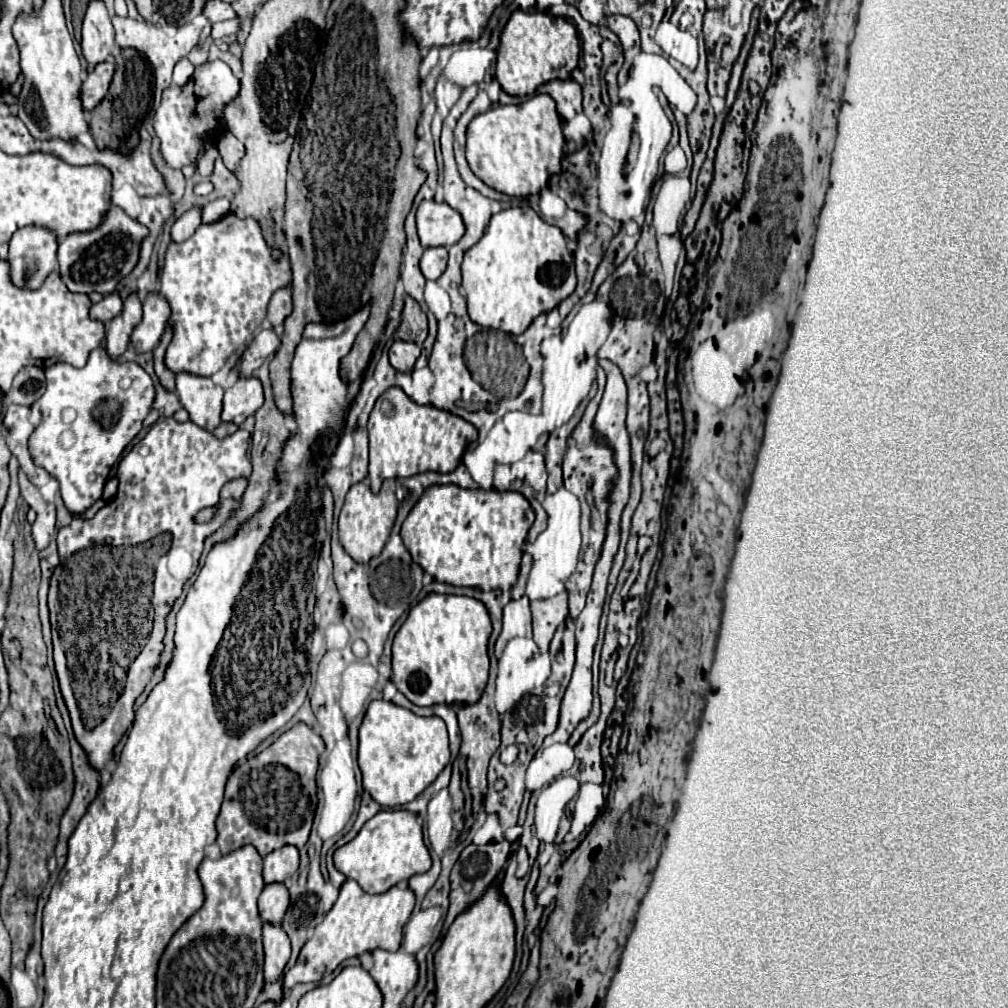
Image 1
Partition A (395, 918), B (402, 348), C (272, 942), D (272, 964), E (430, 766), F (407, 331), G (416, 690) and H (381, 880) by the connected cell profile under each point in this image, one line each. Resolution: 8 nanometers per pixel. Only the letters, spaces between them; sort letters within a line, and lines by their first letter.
A
B
C D
E
F
G
H

